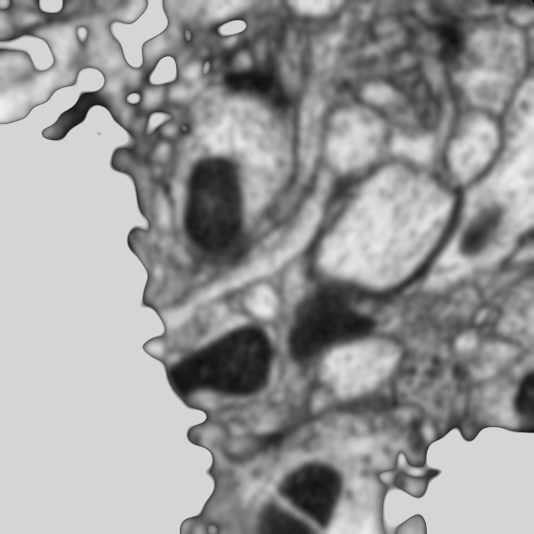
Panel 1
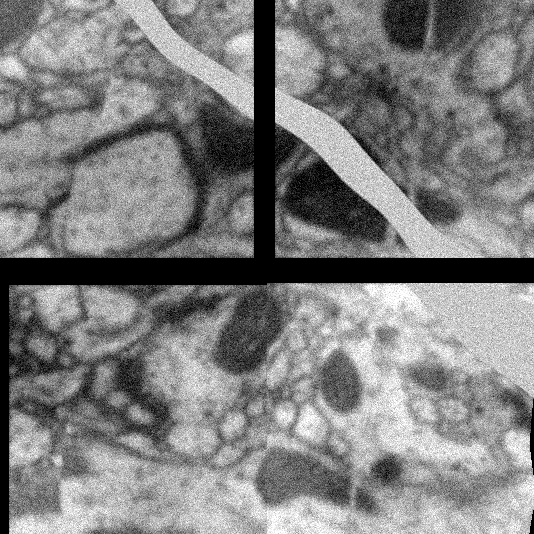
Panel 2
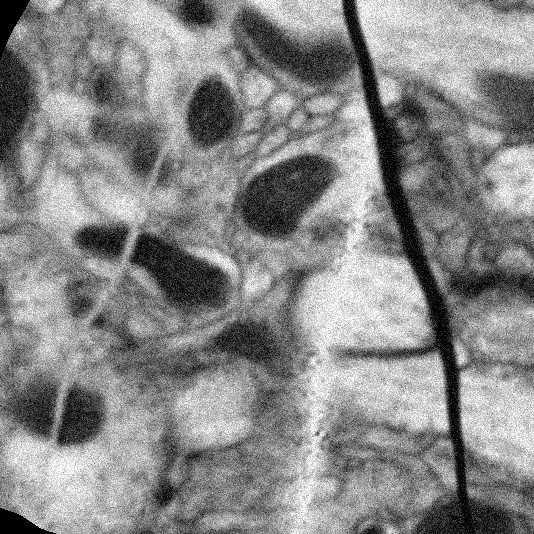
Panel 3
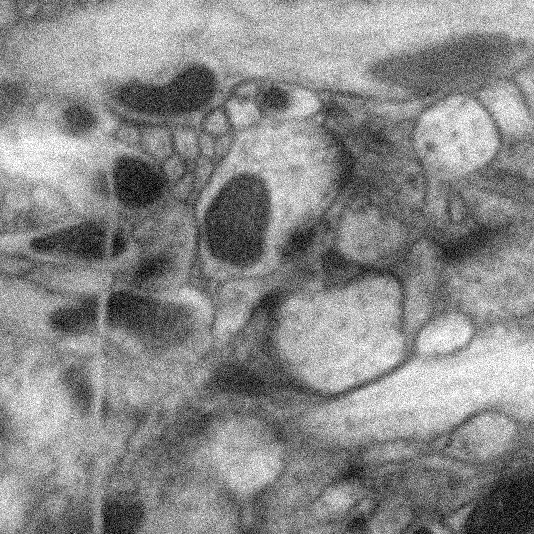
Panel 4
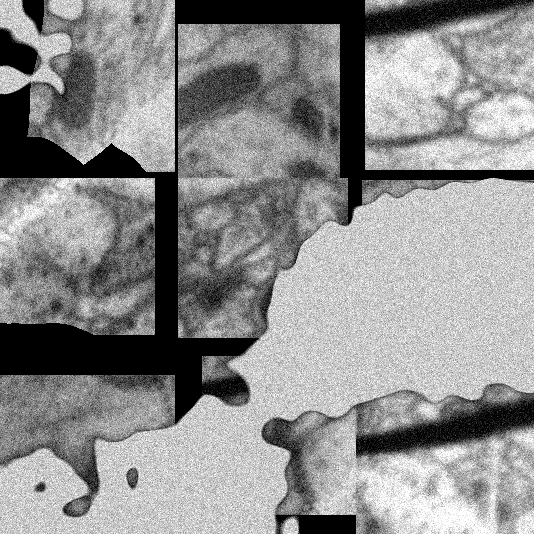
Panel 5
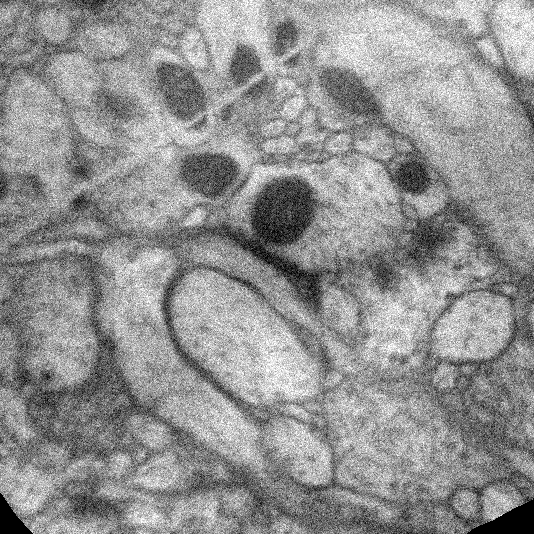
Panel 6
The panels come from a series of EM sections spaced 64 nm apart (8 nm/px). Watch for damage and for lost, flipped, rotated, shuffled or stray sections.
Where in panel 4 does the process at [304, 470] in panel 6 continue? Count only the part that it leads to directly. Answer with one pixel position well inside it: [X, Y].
[443, 336]

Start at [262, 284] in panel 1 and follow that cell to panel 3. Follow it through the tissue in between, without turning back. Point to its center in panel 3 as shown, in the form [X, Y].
[258, 278]

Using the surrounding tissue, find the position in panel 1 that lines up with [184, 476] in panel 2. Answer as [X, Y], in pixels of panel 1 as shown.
[173, 41]

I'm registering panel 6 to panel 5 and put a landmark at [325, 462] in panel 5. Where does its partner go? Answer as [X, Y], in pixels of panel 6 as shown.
[204, 295]

